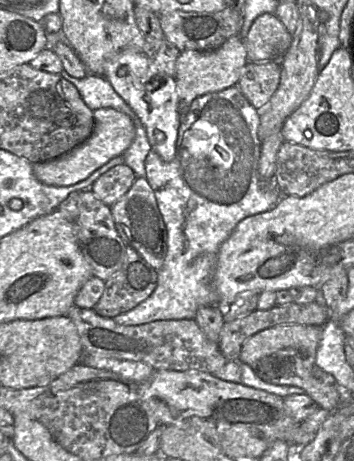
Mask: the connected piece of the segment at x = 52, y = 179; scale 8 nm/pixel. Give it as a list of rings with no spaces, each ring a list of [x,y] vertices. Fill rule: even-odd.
[[[112,108],[96,109],[93,116],[93,131],[86,141],[55,159],[32,163],[33,173],[39,181],[52,186],[69,186],[87,178],[113,157],[123,155],[136,134],[131,118]]]

